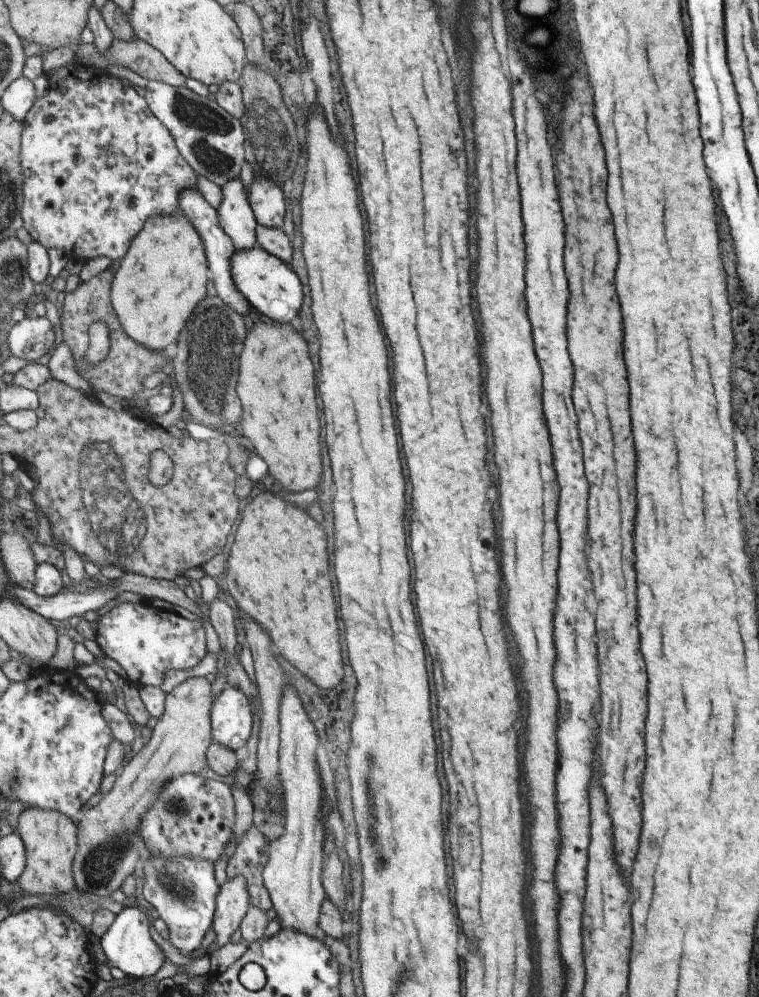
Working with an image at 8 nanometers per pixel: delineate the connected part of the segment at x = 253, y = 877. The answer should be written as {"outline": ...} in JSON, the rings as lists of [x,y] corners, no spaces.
{"outline":[[[251,825],[235,847],[233,856],[223,866],[223,878],[227,880],[233,880],[237,876],[244,878],[248,905],[264,913],[272,906],[262,879],[263,868],[269,859],[268,841]]]}

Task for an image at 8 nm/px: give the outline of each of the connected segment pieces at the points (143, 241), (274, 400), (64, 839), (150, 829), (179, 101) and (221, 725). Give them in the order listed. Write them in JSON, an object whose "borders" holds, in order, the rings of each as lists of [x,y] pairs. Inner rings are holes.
{"borders":[[[[179,210],[174,215],[151,218],[136,236],[128,253],[121,259],[112,284],[112,301],[125,332],[135,341],[153,351],[163,351],[173,342],[178,342],[184,326],[196,310],[196,306],[207,298],[207,284],[211,278],[204,238],[189,217]]],[[[256,321],[245,337],[244,352],[241,353],[240,373],[237,377],[237,396],[245,414],[241,414],[243,436],[251,440],[257,454],[267,464],[269,474],[281,486],[293,492],[301,492],[317,484],[321,474],[321,446],[319,446],[319,418],[315,404],[315,386],[313,386],[313,366],[307,354],[307,344],[289,323],[265,324]]],[[[32,807],[22,812],[17,820],[17,832],[24,840],[27,866],[19,886],[30,894],[63,894],[77,890],[73,863],[79,850],[78,820],[59,810]]],[[[187,773],[173,777],[157,797],[155,804],[144,814],[140,824],[149,856],[163,860],[195,857],[214,865],[223,857],[223,848],[232,837],[235,822],[234,800],[230,788],[219,780]]],[[[148,81],[145,90],[144,97],[148,99],[151,110],[172,132],[172,135],[176,138],[177,148],[198,175],[206,176],[219,186],[223,186],[226,180],[238,177],[239,168],[244,162],[241,144],[246,139],[245,131],[241,129],[242,124],[239,119],[223,110],[214,96],[204,98],[200,94],[193,92],[188,86],[176,87],[167,83],[160,83],[159,81]]],[[[225,685],[212,708],[214,742],[233,752],[241,748],[251,734],[247,699],[239,688]]]]}

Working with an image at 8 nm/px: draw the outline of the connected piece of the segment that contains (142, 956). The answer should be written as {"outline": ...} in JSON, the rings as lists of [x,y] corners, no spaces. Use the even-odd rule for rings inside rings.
{"outline":[[[123,908],[116,914],[115,922],[105,936],[99,937],[101,949],[108,966],[121,970],[125,976],[129,974],[155,974],[165,964],[165,954],[159,944],[151,938],[152,920],[142,908]],[[150,922],[150,924],[149,924]]]}

